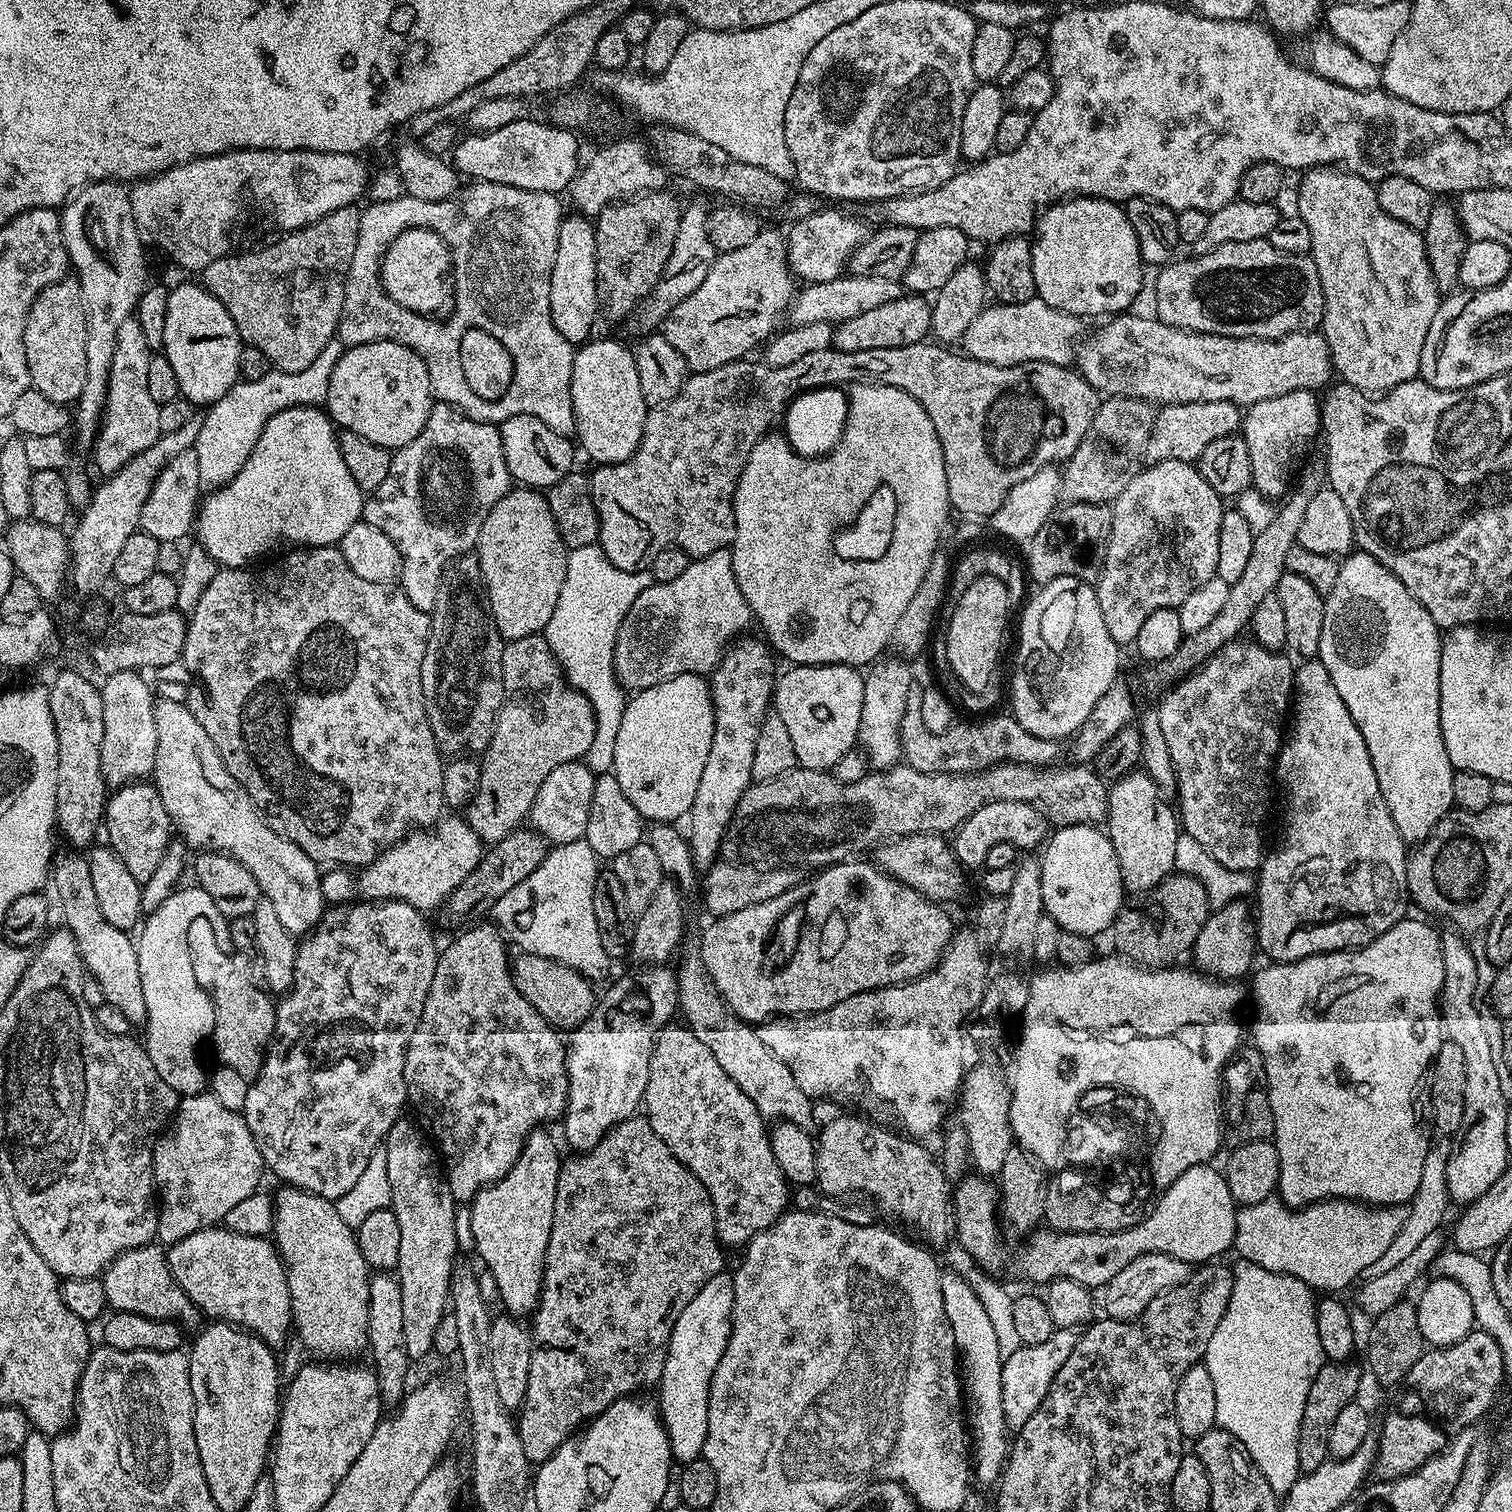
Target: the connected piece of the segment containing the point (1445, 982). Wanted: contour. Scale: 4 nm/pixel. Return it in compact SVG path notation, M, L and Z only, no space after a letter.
M1455 930L1440 937L1442 946L1442 990L1440 991L1440 1023L1445 1037L1460 1047L1466 1057L1466 1106L1463 1107L1462 1126L1454 1137L1452 1154L1447 1163L1445 1180L1449 1199L1471 1202L1481 1197L1510 1166L1506 1150L1506 1110L1510 1100L1500 1089L1501 1065L1492 1053L1492 1036L1488 1024L1476 1005L1476 991L1480 988L1480 968L1476 956L1468 949L1463 935Z

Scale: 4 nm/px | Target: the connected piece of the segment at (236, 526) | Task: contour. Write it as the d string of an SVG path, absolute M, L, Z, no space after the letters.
M320 406L287 408L268 419L262 434L258 438L258 442L254 446L254 450L250 450L250 458L246 458L246 466L242 466L242 470L238 470L236 477L230 483L225 484L223 488L209 491L203 497L202 503L198 508L194 532L195 535L200 535L200 540L198 540L199 547L203 548L205 554L220 568L247 568L260 562L255 562L255 560L260 560L263 556L270 555L275 548L299 550L301 548L327 548L339 545L342 534L346 534L346 530L350 530L350 526L354 526L362 519L365 499L365 493L361 492L358 482L354 482L346 462L342 459L338 432L333 425L332 417L328 415L327 411Z

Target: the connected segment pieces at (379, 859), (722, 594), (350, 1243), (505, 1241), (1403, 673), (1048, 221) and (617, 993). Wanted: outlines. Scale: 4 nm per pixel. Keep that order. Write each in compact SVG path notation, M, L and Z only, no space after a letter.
M448 815L430 830L409 832L403 840L363 865L358 872L359 895L368 902L401 900L425 914L431 913L431 908L439 909L449 894L475 870L486 851L467 819Z
M723 548L695 557L680 577L661 584L653 582L626 610L612 659L620 685L638 693L678 674L707 677L733 641L747 633L744 631L753 620L750 606L738 590L738 578L734 578L731 551Z
M291 1186L275 1193L274 1243L284 1262L292 1299L292 1322L295 1335L309 1357L320 1362L352 1362L369 1351L370 1269L358 1250L354 1229L342 1220L333 1201L318 1194Z
M548 1130L531 1132L518 1162L514 1162L514 1166L498 1183L483 1188L470 1201L470 1226L476 1243L475 1255L480 1255L484 1259L483 1267L494 1274L499 1303L504 1303L503 1311L511 1317L531 1317L540 1305L540 1291L544 1289L544 1259L554 1222L554 1194L558 1190L561 1163L562 1155L556 1149L556 1140Z
M1359 550L1343 557L1338 570L1338 582L1334 582L1334 590L1330 590L1324 597L1324 617L1322 618L1322 642L1318 659L1322 666L1326 666L1338 695L1342 702L1346 702L1346 710L1350 710L1350 718L1362 730L1362 738L1366 742L1366 750L1370 750L1370 762L1374 762L1374 774L1378 774L1378 786L1382 790L1382 798L1386 798L1386 806L1390 810L1390 818L1394 818L1394 826L1398 826L1398 834L1405 842L1419 842L1424 840L1436 828L1438 821L1447 812L1453 811L1454 782L1452 781L1453 767L1446 754L1446 746L1442 742L1442 726L1440 725L1440 645L1442 643L1441 629L1437 628L1434 618L1426 614L1422 602L1398 582L1398 578L1378 558L1369 552Z
M1074 196L1065 198L1050 207L1045 208L1040 213L1035 225L1032 241L1032 257L1034 258L1034 286L1038 299L1046 302L1050 306L1054 306L1058 310L1068 312L1072 316L1087 318L1087 316L1104 316L1100 318L1108 318L1113 314L1124 314L1129 311L1128 308L1136 300L1136 295L1140 292L1140 287L1144 284L1145 265L1140 259L1140 251L1138 250L1138 238L1134 238L1134 226L1130 226L1128 216L1124 213L1123 207L1119 203L1111 200L1099 200L1093 196Z
M667 963L654 964L651 966L637 967L637 972L633 976L624 976L621 980L616 980L602 995L597 999L595 1008L581 1022L577 1028L571 1029L570 1035L566 1040L568 1049L568 1105L562 1117L562 1125L564 1124L564 1136L568 1139L568 1144L577 1153L589 1152L594 1146L598 1146L598 1142L612 1128L618 1127L623 1120L629 1120L631 1116L637 1115L638 1109L644 1103L644 1095L646 1094L646 1082L650 1078L650 1058L652 1051L656 1045L656 1036L663 1028L667 1028L670 1021L677 1015L678 1005L680 1002L680 987L676 981L677 973L668 969Z

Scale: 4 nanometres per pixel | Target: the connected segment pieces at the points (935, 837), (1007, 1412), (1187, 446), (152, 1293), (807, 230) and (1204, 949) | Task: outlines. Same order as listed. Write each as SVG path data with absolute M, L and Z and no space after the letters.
M935 832L898 836L875 849L874 863L882 872L901 880L918 894L933 902L956 900L968 888L966 869L952 850L951 843Z
M1057 1328L1046 1342L1038 1342L1038 1346L1025 1344L1014 1354L1004 1357L1002 1366L1002 1414L1006 1416L1009 1429L1018 1430L1038 1410L1042 1398L1050 1390L1054 1382L1054 1374L1062 1370L1062 1362L1070 1358L1070 1350L1078 1346L1079 1335L1071 1328Z
M1186 402L1185 404L1166 404L1156 413L1156 421L1144 451L1151 463L1177 460L1191 464L1199 461L1202 450L1218 438L1237 435L1242 428L1242 412L1237 405L1222 402Z
M159 1243L143 1244L109 1264L102 1273L104 1282L104 1298L109 1309L130 1314L142 1314L155 1320L175 1320L181 1329L199 1329L202 1313L196 1304L178 1286L174 1274L170 1274L170 1266L165 1249Z
M826 206L830 208L824 209L822 212L820 210L814 210L808 216L805 216L803 220L797 220L791 226L792 229L787 229L786 239L788 242L788 268L791 270L793 277L797 281L803 282L804 284L817 284L818 282L830 282L834 278L838 278L848 266L848 259L854 254L854 250L857 248L862 241L864 241L864 237L866 235L866 229L864 229L864 224L859 220L856 216L851 216L848 212L839 212L839 207L836 206Z
M1241 899L1209 911L1206 922L1190 949L1190 956L1196 959L1195 967L1205 976L1236 982L1241 979L1239 976L1247 977L1253 971L1252 959L1258 956L1256 916L1253 909L1248 909L1245 904Z

